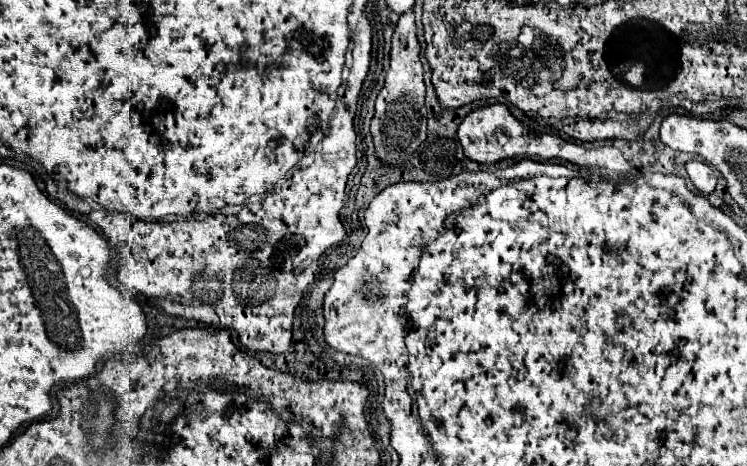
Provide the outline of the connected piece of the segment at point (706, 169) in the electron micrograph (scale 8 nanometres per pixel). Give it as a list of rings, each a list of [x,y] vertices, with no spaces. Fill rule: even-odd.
[[[690,160],[686,164],[686,172],[688,172],[688,178],[690,178],[690,182],[694,184],[696,190],[700,190],[702,194],[712,194],[714,192],[716,174],[708,164],[698,162],[698,160]]]

